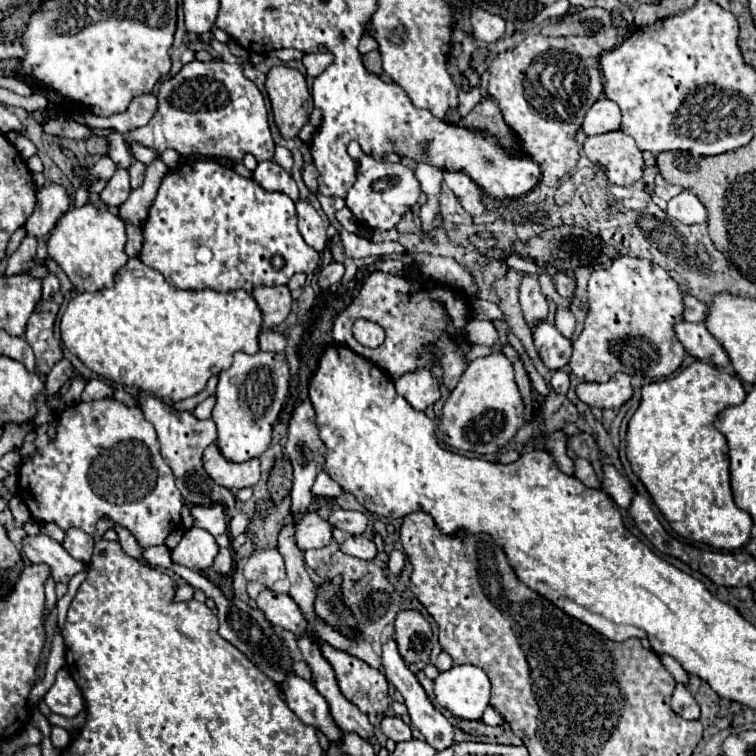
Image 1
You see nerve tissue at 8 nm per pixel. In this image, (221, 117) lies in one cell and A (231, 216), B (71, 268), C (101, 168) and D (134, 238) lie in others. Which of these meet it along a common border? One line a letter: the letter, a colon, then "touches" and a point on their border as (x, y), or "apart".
A: touches (154, 196)
B: touches (121, 219)
C: touches (112, 160)
D: touches (134, 224)

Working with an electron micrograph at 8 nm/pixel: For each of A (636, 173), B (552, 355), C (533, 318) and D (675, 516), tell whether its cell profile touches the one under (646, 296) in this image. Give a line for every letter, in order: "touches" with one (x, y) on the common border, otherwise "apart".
A: apart
B: touches (571, 354)
C: apart
D: touches (668, 376)

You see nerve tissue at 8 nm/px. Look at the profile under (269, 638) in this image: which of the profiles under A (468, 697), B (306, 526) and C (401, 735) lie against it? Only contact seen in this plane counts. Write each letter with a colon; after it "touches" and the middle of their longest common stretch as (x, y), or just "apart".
A: apart
B: apart
C: apart

